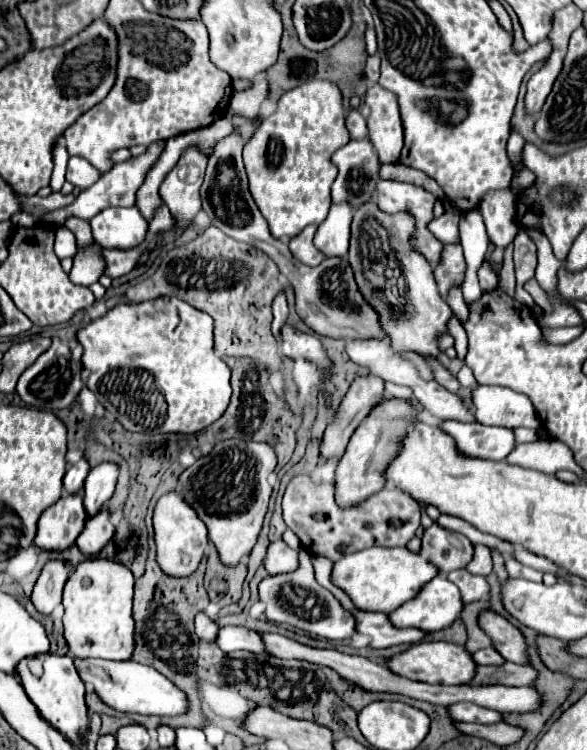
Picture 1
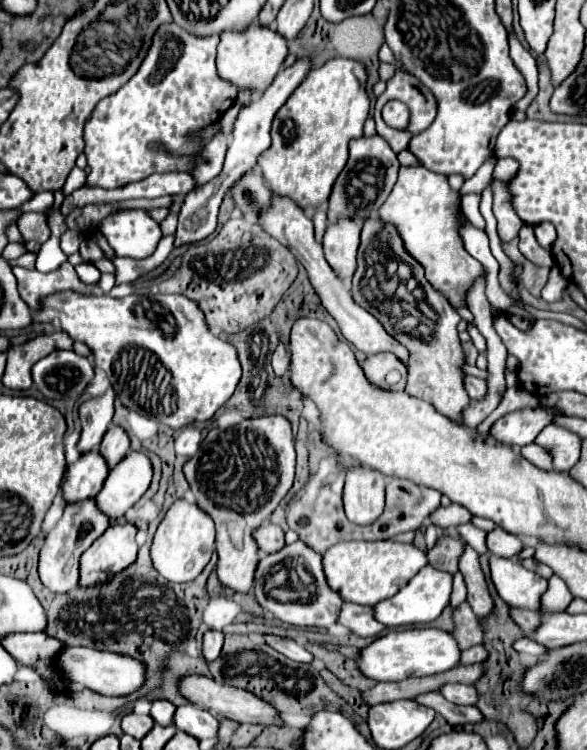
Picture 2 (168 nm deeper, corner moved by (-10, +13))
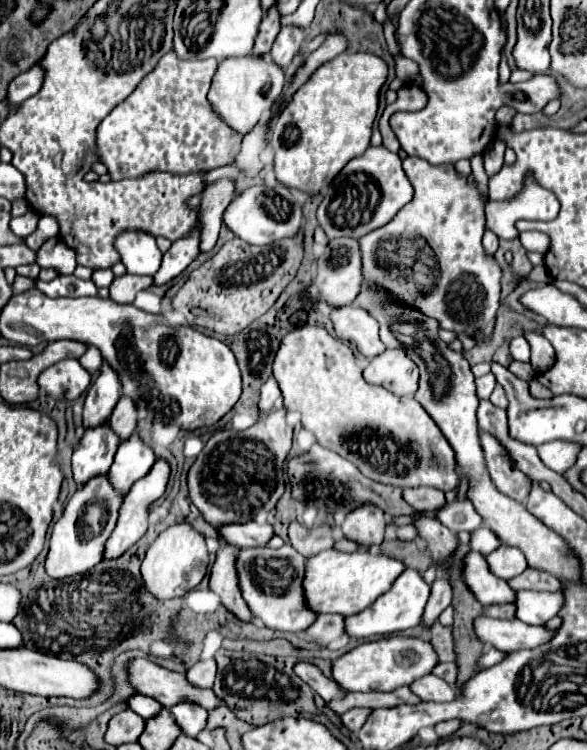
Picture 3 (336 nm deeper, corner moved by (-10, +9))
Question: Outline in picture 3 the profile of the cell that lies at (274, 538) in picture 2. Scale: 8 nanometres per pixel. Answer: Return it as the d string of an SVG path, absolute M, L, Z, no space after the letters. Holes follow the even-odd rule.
M247 521L241 525L223 525L217 529L217 533L231 543L237 549L247 549L247 547L263 547L267 541L273 537L273 527L269 523L257 523L257 521Z

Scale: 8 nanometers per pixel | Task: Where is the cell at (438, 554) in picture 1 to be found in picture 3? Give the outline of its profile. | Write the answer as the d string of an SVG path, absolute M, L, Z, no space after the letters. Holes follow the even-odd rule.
M435 579L431 587L431 597L421 617L421 625L431 627L437 621L437 617L441 615L441 611L449 605L451 605L451 585L445 579Z

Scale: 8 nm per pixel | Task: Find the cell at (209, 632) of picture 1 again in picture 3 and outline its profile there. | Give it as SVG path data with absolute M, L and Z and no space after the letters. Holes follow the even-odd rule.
M209 659L209 661L195 663L185 677L197 689L211 689L215 681L215 671L217 671L217 665L213 663L213 659Z

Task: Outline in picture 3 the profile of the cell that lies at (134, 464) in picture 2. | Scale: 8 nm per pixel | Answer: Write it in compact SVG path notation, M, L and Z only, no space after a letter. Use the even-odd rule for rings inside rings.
M135 431L127 441L119 445L115 461L109 469L109 477L113 479L113 485L117 485L117 491L127 493L133 481L149 473L149 467L153 467L153 463L155 463L153 449L145 445Z

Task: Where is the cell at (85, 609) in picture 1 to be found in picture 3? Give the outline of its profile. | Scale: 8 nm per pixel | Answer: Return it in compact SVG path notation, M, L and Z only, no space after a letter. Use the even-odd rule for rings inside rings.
M157 459L155 465L151 467L149 475L145 475L143 479L139 479L137 483L133 483L133 487L129 489L127 497L125 497L125 503L121 507L121 515L119 515L119 521L117 521L117 527L113 531L113 535L109 537L109 543L107 543L107 549L105 549L105 557L111 559L111 557L117 557L117 555L123 555L123 551L127 551L131 545L135 545L147 531L147 517L149 517L149 507L159 499L163 497L165 489L167 489L167 481L169 481L169 475L171 475L171 467L165 459Z

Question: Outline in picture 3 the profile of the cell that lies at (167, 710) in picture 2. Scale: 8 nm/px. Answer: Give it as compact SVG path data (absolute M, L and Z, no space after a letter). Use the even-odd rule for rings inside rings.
M137 693L127 699L127 707L131 711L135 711L137 715L141 715L143 719L149 719L151 715L155 715L161 709L161 705L157 701L153 701L153 699L145 697L145 695L137 695Z

